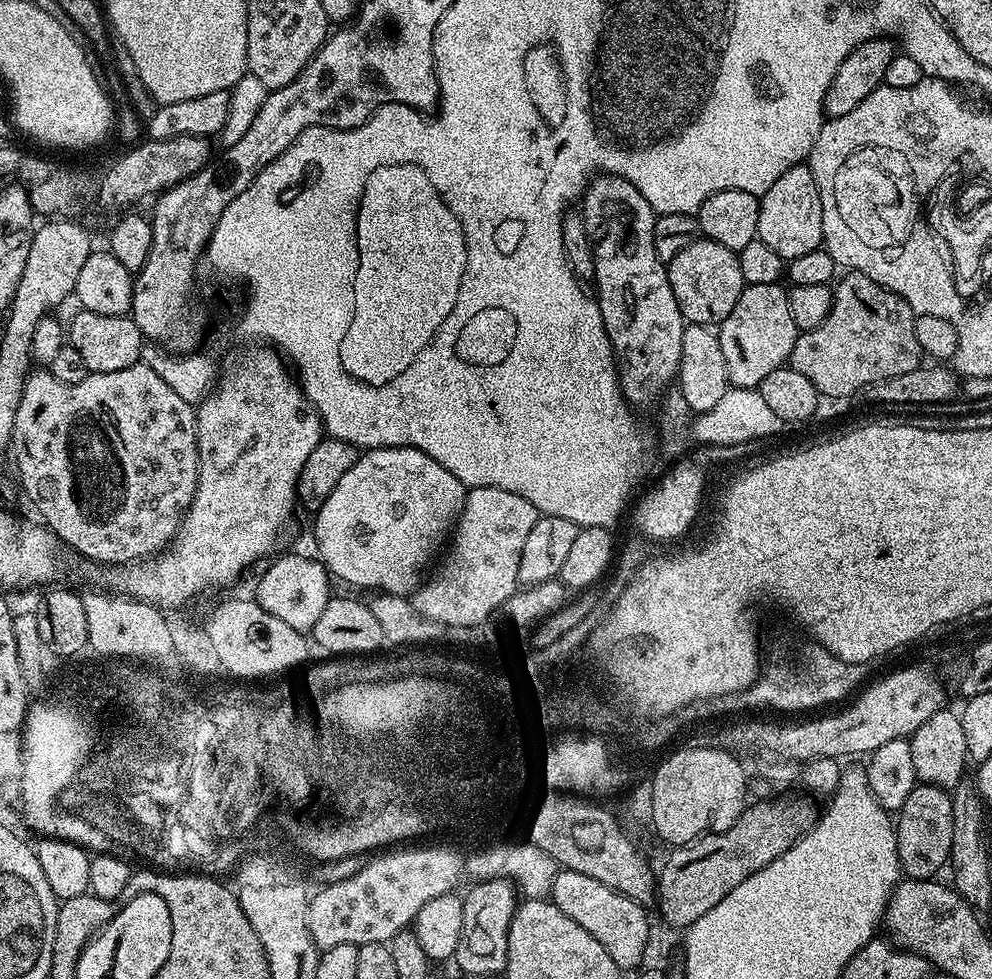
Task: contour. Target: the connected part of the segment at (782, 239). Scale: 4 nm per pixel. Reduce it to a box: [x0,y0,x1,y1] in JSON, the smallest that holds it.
[756,163,822,262]

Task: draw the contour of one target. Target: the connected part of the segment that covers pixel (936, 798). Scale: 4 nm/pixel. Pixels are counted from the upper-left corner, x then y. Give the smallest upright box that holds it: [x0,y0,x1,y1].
[894,783,954,880]

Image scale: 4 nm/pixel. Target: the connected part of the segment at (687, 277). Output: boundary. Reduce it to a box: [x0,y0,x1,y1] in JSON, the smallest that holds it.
[666,240,746,326]

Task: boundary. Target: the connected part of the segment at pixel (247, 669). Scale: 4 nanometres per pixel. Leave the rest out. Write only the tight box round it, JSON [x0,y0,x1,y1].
[203,598,309,682]

